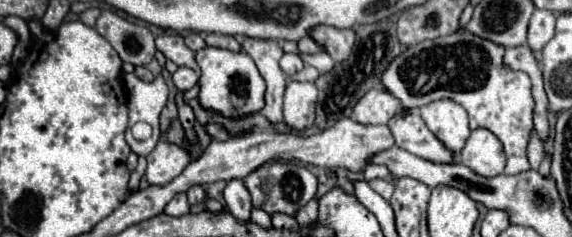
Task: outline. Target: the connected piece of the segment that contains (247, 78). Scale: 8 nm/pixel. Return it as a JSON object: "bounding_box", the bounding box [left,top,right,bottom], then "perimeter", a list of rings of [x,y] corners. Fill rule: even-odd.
{"bounding_box":[195,47,265,117],"perimeter":[[[205,47],[195,53],[195,59],[201,67],[201,91],[199,101],[205,109],[213,109],[223,113],[225,117],[237,117],[247,115],[253,111],[259,111],[263,105],[263,93],[265,93],[265,81],[259,75],[253,59],[247,53],[233,53],[219,47]]]}

